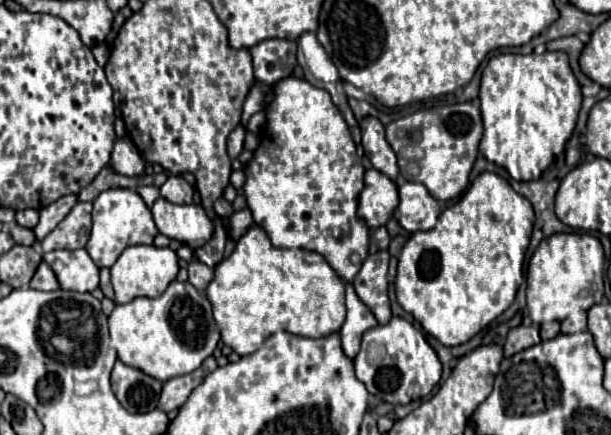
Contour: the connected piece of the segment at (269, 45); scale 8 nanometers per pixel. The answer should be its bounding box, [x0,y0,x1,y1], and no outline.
[251,39,297,83]

